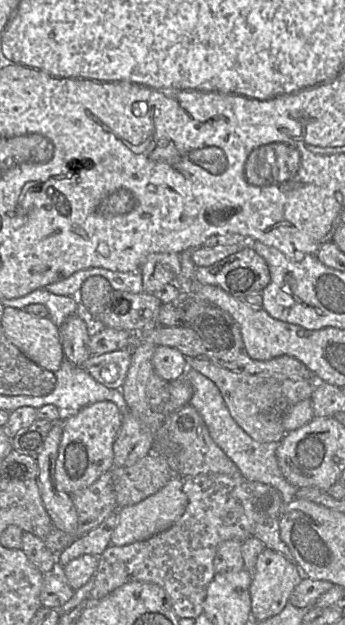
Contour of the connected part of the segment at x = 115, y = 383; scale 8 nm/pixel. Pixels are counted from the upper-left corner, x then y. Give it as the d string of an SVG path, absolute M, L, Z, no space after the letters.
M124 348L100 355L89 355L84 369L108 388L120 388L131 363L131 349Z

